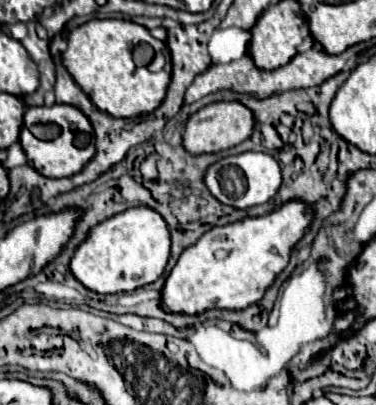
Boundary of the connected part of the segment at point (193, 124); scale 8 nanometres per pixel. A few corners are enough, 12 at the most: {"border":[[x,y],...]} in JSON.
{"border":[[217,101],[189,117],[183,143],[215,153],[249,139],[255,115]]}

